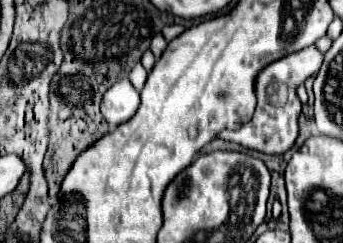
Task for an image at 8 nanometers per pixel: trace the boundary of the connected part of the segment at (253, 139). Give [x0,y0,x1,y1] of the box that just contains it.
[216,46,322,154]

